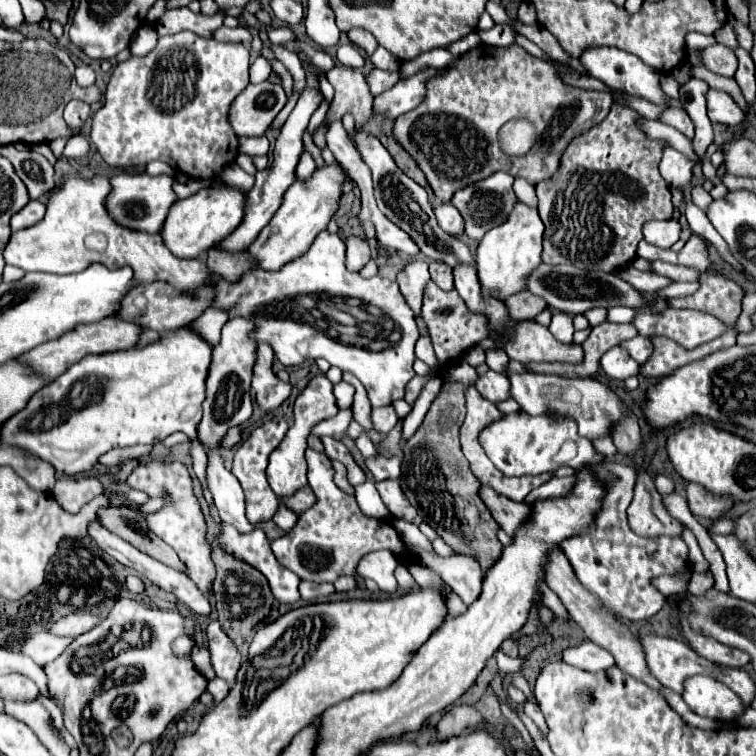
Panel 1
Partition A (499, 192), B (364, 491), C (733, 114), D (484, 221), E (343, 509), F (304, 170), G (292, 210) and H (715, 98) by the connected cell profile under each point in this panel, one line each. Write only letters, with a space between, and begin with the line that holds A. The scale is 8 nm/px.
A D
B
C H
E
F
G

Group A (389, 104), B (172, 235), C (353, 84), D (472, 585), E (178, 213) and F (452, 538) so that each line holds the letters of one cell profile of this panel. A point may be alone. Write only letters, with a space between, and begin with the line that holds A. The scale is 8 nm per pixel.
A
B E
C
D
F

